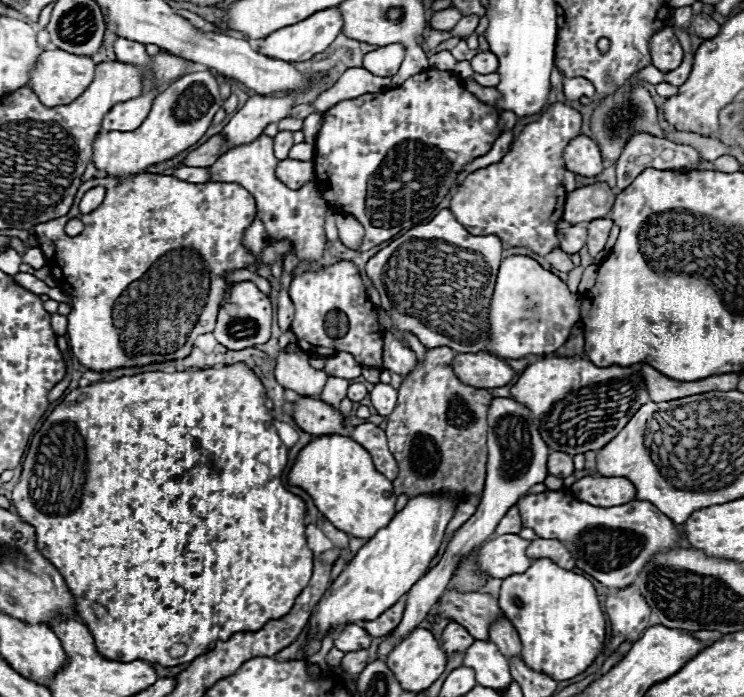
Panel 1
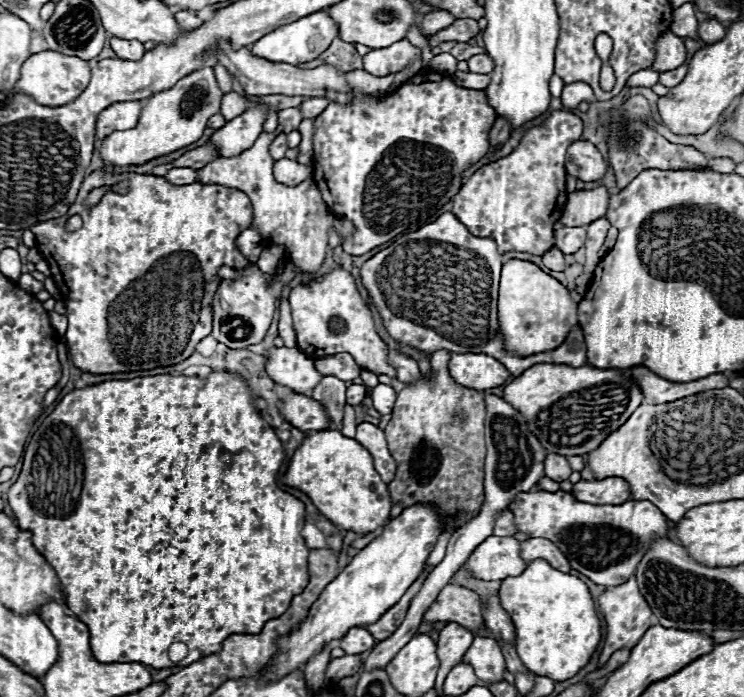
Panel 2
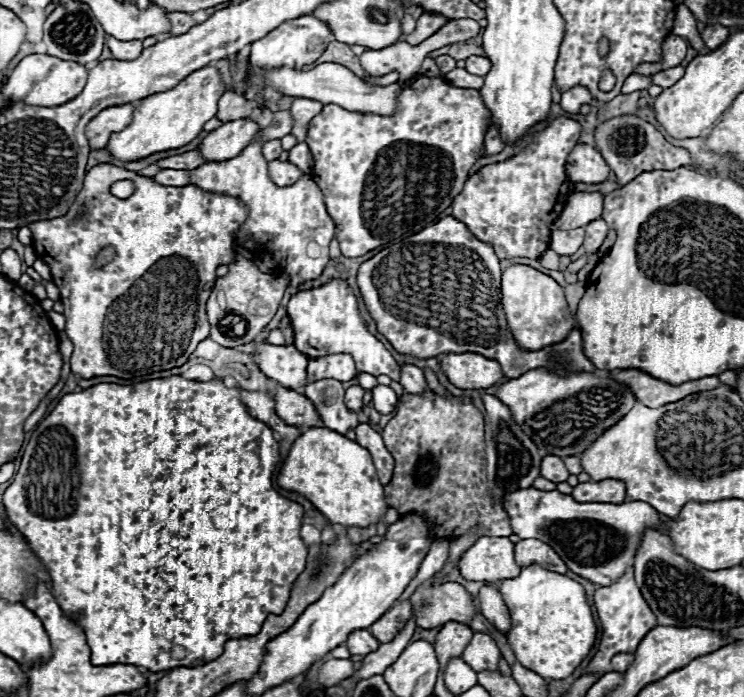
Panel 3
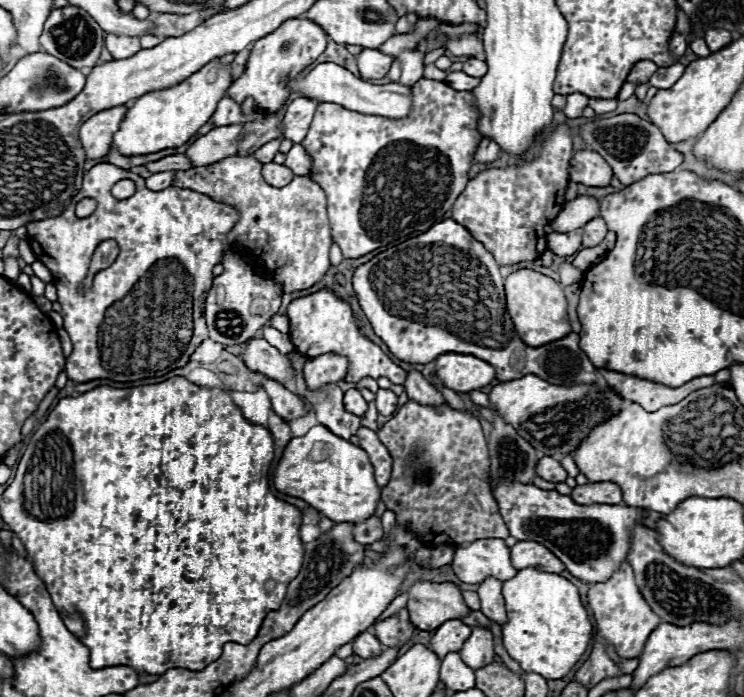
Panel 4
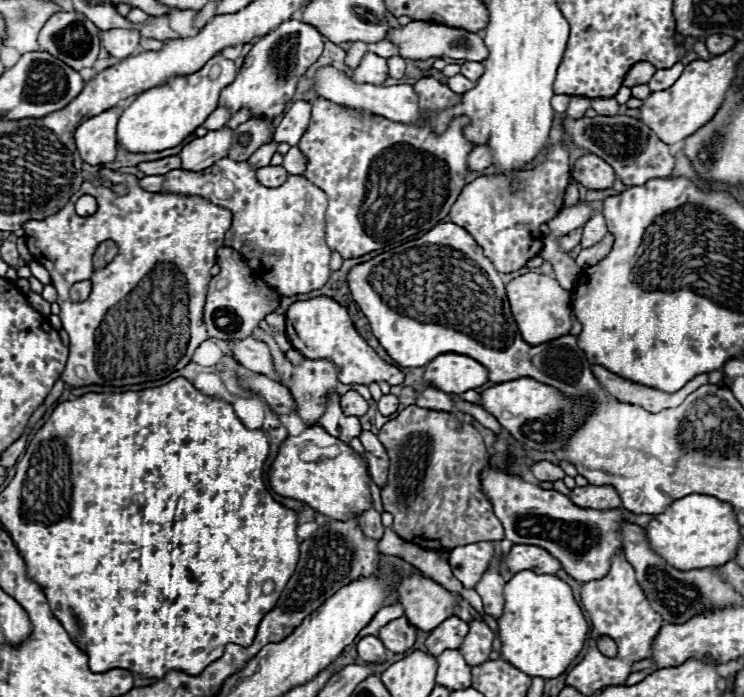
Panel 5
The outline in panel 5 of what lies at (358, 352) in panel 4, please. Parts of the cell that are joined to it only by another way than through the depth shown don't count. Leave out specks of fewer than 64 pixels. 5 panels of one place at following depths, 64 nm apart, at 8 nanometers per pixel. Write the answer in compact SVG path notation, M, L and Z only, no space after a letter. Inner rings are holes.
M316 296L310 300L298 300L290 304L286 312L286 324L290 320L290 328L286 326L286 336L292 346L304 354L306 358L332 358L334 364L340 366L340 382L344 384L370 384L386 380L390 386L398 386L404 382L404 374L400 368L384 362L374 348L366 344L366 340L356 332L354 322L348 314L346 306L340 306L336 300L328 296Z

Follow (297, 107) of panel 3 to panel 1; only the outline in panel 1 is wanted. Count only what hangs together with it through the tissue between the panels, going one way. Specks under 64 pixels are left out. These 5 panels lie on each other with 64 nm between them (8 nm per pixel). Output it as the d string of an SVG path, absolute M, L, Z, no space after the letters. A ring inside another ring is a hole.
M348 68L332 88L322 92L314 100L314 110L324 112L342 100L352 100L372 92L384 92L388 88L390 88L390 78L374 76L364 68Z

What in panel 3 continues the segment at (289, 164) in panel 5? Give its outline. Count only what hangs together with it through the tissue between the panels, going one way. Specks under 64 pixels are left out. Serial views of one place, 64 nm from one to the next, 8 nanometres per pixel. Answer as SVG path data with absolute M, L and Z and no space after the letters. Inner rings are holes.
M300 142L296 144L292 150L290 150L290 158L288 158L292 164L296 164L300 170L304 170L306 174L310 174L312 171L313 159L308 150L308 144L306 142Z

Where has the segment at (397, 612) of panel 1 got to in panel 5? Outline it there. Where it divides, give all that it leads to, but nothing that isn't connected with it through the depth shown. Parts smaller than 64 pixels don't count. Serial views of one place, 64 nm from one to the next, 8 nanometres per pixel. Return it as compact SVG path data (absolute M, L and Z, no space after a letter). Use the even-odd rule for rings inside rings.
M400 616L396 620L390 620L384 624L378 632L378 638L384 642L384 646L396 654L406 652L412 648L416 640L416 628L406 620L406 616Z

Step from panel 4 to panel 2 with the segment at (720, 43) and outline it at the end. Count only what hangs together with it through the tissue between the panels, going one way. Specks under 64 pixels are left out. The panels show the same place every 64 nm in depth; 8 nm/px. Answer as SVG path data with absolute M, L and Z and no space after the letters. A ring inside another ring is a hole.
M702 20L698 24L698 36L702 38L704 44L714 44L720 38L724 38L726 28L718 20Z

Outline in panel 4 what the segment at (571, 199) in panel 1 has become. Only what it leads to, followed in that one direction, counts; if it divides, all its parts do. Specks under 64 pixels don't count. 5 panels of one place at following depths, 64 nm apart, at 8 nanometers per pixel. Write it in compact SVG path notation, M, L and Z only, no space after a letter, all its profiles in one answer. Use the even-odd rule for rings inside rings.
M576 196L574 200L566 202L562 212L552 222L552 230L556 232L570 232L582 228L592 218L600 216L600 204L594 196Z

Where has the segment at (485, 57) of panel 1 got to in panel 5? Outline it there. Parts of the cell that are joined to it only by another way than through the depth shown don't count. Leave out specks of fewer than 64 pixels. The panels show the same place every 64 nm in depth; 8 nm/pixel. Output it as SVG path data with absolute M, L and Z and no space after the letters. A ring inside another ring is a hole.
M466 62L466 64L462 64L460 74L464 74L468 80L476 82L480 78L480 74L484 74L484 66L482 66L482 62Z

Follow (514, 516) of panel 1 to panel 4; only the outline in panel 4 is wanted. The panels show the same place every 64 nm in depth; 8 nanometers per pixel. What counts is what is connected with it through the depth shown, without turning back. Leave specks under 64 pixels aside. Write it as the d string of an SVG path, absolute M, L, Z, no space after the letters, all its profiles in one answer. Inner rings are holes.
M408 400L398 408L394 418L378 430L380 440L394 458L392 478L382 488L382 502L388 510L396 512L396 522L400 526L410 526L418 532L420 540L434 548L438 544L464 544L478 538L508 538L508 526L504 524L498 504L492 496L490 476L488 476L488 448L480 426L480 420L470 410L454 410L450 406L426 406L416 400Z

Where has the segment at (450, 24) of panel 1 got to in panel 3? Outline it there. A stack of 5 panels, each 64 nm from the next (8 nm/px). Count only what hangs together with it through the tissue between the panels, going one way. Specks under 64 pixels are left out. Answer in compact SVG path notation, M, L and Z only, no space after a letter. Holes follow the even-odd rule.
M424 12L424 14L418 18L418 22L416 22L416 30L414 30L410 36L402 34L398 42L404 40L404 42L416 46L416 44L420 44L422 40L426 40L428 36L436 34L436 32L438 32L444 24L448 24L448 22L450 22L450 20L444 18L444 16L440 16L440 14L428 14L428 12Z

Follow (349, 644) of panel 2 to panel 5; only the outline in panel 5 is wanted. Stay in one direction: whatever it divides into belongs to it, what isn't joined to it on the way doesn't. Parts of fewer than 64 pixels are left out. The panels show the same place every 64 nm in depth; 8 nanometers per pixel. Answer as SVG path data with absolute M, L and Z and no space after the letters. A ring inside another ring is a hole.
M364 636L356 644L358 656L366 662L382 662L386 658L386 648L376 636Z

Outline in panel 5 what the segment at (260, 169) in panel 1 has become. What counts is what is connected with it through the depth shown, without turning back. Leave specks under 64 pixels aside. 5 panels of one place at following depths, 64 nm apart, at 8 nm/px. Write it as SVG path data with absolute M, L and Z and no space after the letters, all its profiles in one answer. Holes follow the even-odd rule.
M222 158L220 162L212 164L208 170L190 172L190 170L170 170L166 172L166 182L162 192L178 192L186 196L204 196L212 204L224 206L234 214L232 228L224 236L224 246L234 248L240 252L248 266L252 268L252 274L256 274L260 280L270 284L276 294L280 296L296 296L306 294L310 290L322 288L330 276L330 248L326 244L326 206L328 198L326 194L308 182L303 176L289 174L282 186L266 188L256 180L256 168L248 162L236 162L230 158Z

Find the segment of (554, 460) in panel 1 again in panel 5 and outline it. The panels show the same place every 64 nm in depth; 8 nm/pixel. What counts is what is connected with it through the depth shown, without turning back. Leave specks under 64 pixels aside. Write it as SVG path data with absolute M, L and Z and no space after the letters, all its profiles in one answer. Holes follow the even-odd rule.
M540 460L540 462L532 464L532 474L542 482L556 482L566 476L566 472L560 466L552 464L550 460Z

